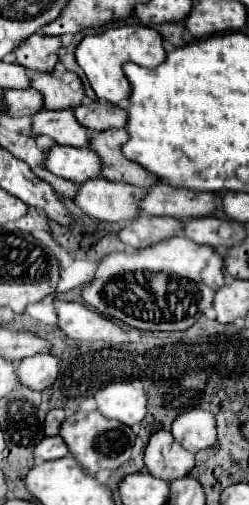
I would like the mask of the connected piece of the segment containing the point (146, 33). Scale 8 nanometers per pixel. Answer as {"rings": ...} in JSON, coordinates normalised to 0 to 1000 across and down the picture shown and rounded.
{"rings":[[[486,51],[486,55],[446,55],[373,71],[341,71],[325,87],[301,99],[309,127],[333,135],[365,174],[382,178],[398,198],[478,206],[518,194],[518,158],[494,150],[494,127],[502,123],[542,123],[574,131],[639,131],[663,119],[663,95],[655,95],[655,71],[598,51]]]}

